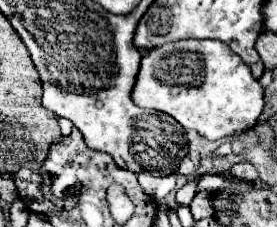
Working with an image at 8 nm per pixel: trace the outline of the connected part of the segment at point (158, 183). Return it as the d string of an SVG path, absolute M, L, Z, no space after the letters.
M140 172L138 174L138 182L142 186L142 190L150 196L154 196L156 200L162 200L168 192L174 190L176 186L176 180L172 174L168 176L152 176L152 174L146 174L146 172Z

